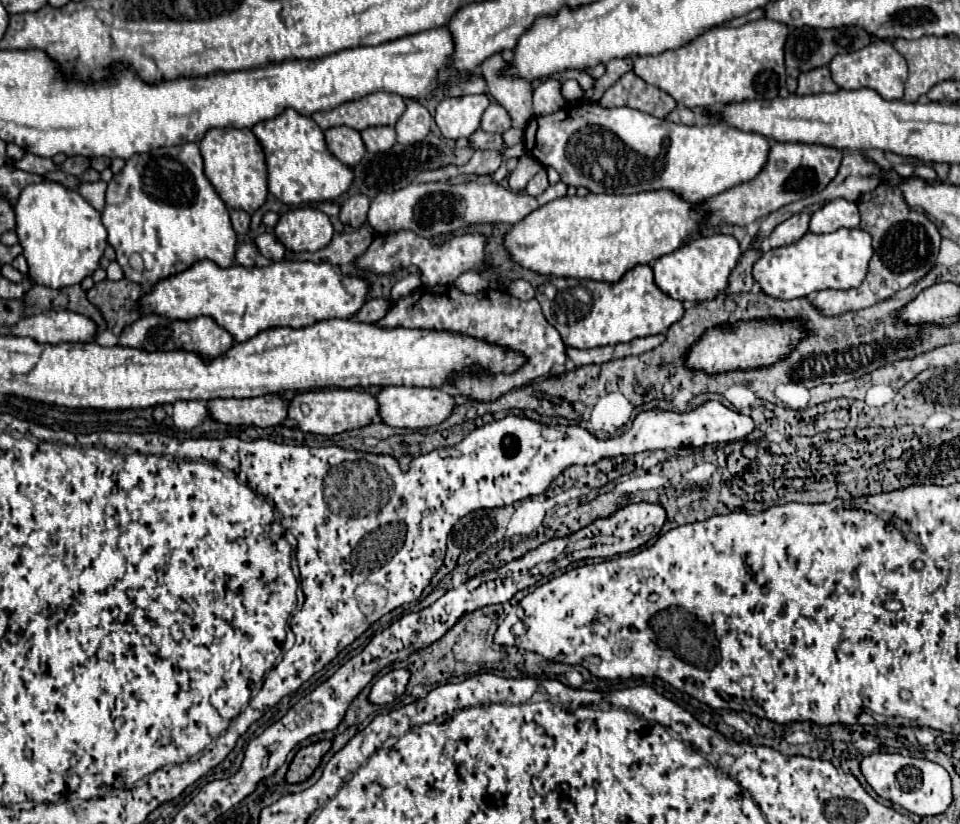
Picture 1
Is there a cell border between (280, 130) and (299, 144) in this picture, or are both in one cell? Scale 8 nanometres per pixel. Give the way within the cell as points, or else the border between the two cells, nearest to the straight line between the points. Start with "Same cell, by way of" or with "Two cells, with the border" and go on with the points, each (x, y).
Same cell, by way of (286, 141)

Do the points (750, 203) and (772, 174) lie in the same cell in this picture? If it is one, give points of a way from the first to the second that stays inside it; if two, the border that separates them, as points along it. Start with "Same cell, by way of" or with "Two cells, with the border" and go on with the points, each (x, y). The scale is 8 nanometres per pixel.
Same cell, by way of (774, 186)

